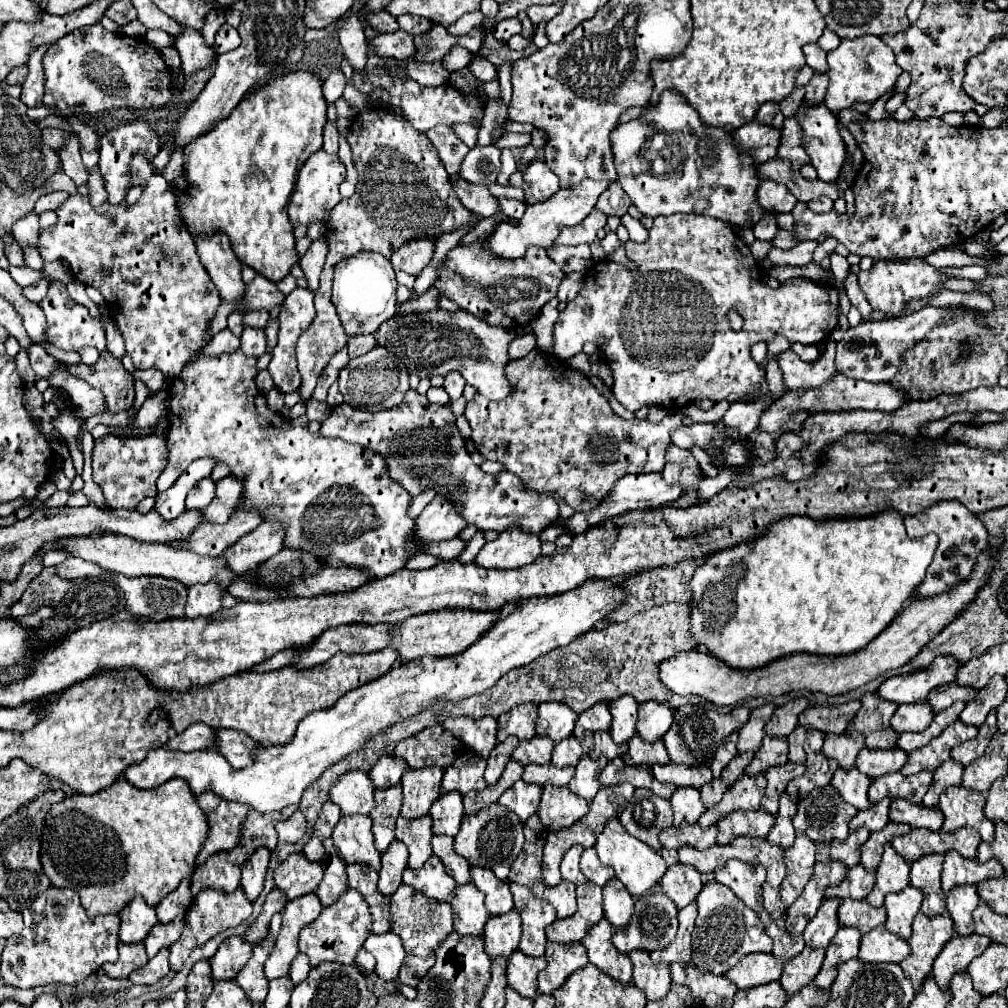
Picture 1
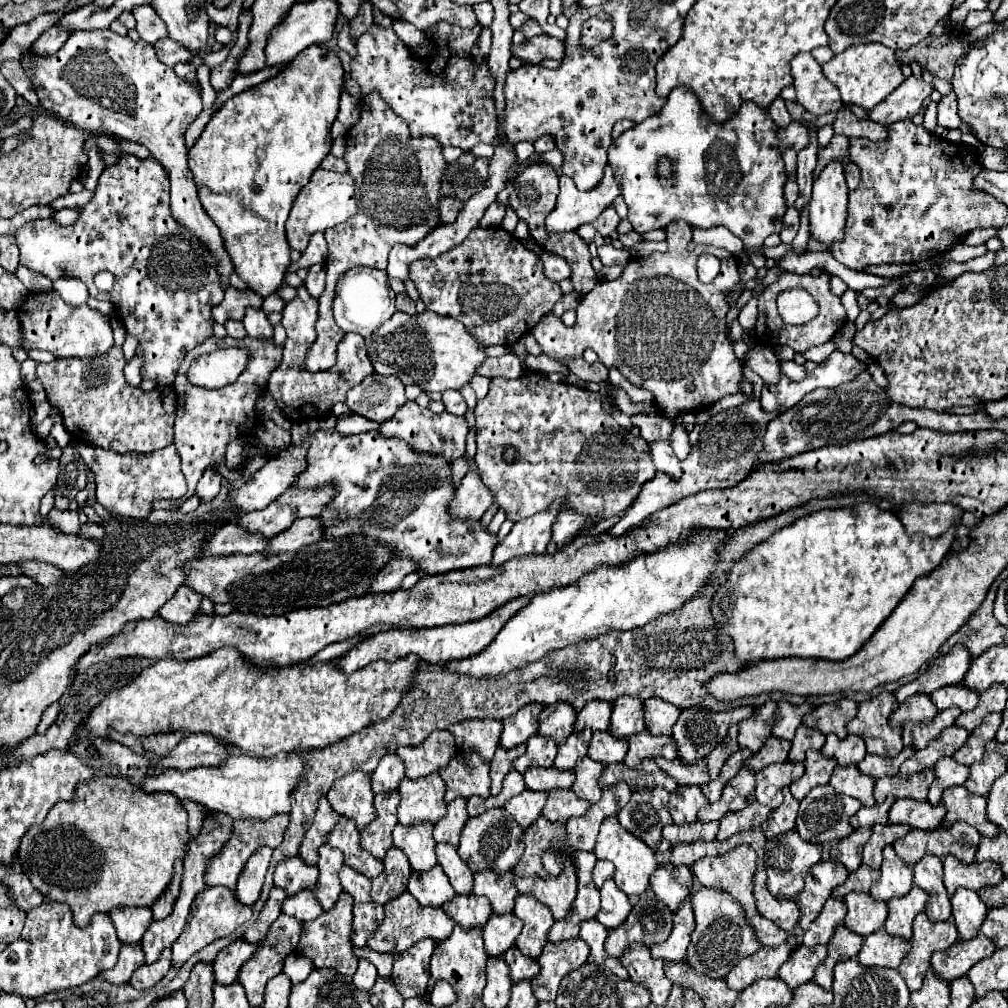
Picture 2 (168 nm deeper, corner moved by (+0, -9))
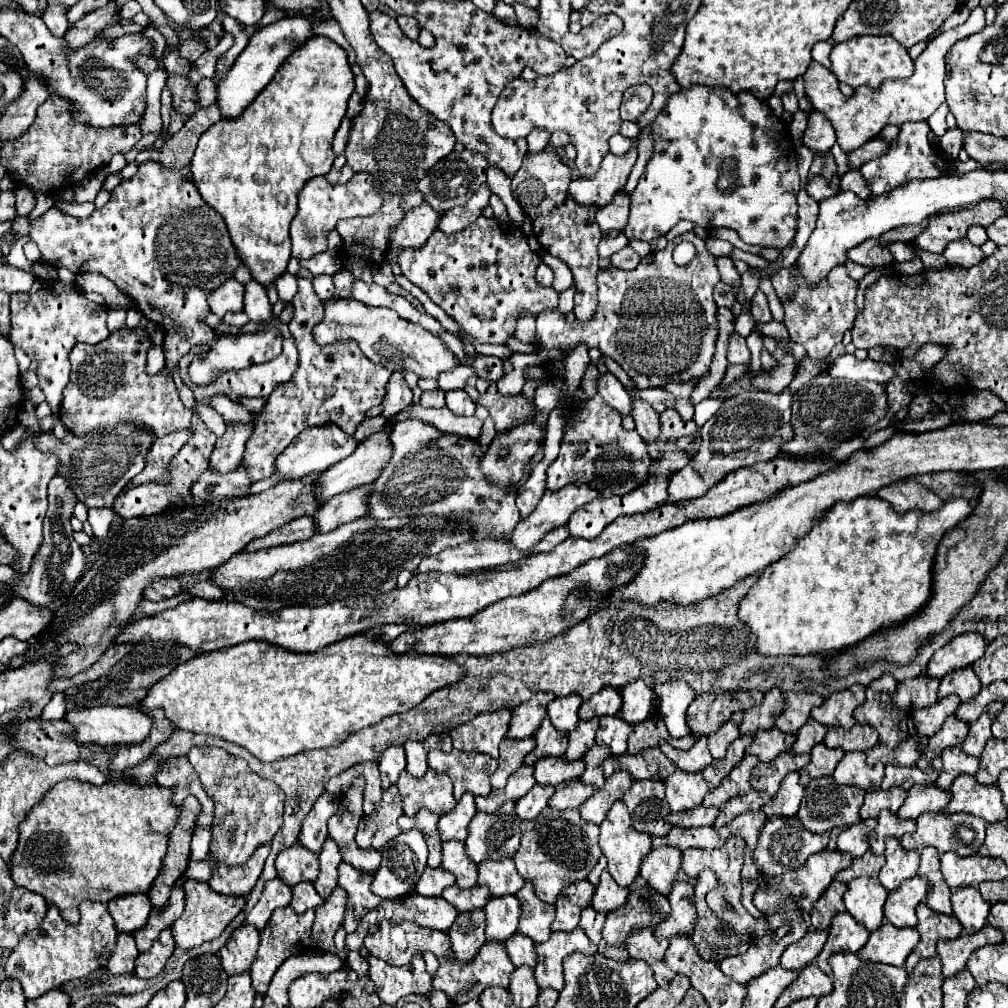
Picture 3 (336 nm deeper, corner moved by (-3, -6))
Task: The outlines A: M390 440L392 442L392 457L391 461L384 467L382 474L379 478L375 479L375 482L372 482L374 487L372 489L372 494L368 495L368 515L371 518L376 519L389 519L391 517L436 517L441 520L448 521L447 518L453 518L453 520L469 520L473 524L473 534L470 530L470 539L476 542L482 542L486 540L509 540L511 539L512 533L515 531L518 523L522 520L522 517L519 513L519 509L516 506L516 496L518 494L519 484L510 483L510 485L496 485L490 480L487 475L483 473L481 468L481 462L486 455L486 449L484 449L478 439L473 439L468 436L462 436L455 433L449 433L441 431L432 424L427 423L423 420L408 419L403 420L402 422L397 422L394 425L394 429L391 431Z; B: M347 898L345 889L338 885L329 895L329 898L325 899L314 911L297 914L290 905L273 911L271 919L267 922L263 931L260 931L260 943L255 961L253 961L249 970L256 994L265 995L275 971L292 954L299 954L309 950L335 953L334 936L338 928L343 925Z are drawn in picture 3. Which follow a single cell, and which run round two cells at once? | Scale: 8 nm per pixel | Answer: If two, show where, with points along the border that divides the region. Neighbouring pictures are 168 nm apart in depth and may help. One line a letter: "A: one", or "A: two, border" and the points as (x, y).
A: one
B: two, border (314, 911), (309, 941), (311, 949)

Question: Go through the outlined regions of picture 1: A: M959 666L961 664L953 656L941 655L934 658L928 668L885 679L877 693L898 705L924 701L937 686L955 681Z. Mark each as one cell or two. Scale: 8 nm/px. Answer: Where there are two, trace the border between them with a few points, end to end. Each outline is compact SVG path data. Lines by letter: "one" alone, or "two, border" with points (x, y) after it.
A: one

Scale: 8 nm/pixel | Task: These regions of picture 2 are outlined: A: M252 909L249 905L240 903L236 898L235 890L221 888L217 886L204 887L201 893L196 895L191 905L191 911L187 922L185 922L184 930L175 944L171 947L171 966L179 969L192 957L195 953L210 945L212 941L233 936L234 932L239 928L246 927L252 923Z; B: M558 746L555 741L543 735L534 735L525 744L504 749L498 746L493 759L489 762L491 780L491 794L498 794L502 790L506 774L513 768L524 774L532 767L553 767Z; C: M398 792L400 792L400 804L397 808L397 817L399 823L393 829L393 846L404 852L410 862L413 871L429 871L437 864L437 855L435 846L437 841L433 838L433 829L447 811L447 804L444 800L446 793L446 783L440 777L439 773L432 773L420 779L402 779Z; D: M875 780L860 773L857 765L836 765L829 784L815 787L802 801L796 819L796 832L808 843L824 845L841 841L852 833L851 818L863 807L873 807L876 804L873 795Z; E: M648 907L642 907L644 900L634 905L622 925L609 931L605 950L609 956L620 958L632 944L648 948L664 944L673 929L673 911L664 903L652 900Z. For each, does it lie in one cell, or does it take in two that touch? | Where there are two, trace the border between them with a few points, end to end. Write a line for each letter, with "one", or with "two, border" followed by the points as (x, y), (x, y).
A: one
B: two, border (525, 744), (525, 751), (512, 762), (513, 767)
C: two, border (399, 823), (406, 825), (429, 821), (434, 824)
D: two, border (829, 783), (837, 792), (855, 798), (862, 805)
E: one

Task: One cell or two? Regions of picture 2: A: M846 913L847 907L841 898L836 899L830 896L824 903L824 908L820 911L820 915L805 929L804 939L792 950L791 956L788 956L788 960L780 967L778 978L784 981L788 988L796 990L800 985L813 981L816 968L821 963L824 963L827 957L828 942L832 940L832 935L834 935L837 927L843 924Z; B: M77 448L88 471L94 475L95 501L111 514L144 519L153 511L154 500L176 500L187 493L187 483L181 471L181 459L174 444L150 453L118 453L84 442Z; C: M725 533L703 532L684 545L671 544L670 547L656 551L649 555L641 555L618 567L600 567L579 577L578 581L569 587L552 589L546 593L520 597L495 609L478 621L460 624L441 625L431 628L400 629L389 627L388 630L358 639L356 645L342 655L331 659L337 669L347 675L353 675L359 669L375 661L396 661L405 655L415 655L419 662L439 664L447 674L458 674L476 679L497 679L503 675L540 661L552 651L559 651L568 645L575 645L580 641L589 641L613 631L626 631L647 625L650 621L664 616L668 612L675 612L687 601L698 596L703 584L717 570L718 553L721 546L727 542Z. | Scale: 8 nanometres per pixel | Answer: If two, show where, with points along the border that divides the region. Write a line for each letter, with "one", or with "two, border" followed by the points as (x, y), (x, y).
A: two, border (800, 943), (806, 946), (816, 946), (818, 944), (826, 946)
B: one
C: two, border (531, 596), (529, 601), (498, 631), (483, 649), (465, 658), (446, 660), (441, 666)

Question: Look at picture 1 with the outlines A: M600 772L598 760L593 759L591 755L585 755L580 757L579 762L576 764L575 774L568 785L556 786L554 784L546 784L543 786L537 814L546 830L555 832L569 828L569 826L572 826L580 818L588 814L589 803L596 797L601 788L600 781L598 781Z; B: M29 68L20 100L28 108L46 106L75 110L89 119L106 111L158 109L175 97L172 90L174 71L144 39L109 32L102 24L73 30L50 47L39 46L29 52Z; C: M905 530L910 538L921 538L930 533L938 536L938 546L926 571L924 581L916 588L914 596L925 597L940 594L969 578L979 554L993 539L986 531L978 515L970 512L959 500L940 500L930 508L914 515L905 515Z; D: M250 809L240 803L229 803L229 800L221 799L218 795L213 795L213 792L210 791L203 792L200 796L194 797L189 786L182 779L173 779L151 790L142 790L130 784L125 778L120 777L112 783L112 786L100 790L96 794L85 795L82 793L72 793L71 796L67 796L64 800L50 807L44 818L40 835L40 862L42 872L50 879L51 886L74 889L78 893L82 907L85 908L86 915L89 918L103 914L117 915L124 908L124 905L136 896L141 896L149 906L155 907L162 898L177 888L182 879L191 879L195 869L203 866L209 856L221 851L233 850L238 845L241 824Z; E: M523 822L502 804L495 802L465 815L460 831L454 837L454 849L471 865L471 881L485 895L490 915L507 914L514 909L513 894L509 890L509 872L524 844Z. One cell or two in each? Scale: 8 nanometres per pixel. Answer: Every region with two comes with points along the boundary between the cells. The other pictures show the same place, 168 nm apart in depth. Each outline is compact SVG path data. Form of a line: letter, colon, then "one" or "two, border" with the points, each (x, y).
A: two, border (567, 785), (572, 792), (582, 797), (588, 803)
B: two, border (49, 47), (42, 59), (44, 90), (41, 102), (43, 104)
C: one
D: two, border (197, 797), (196, 802), (204, 814), (207, 828), (206, 837), (195, 856), (196, 867)
E: two, border (471, 867), (487, 867), (499, 879), (507, 879)

